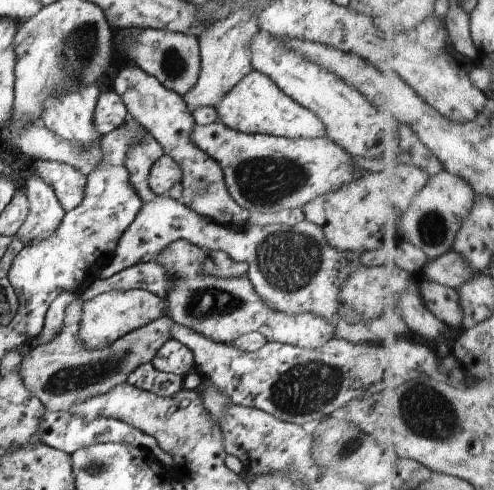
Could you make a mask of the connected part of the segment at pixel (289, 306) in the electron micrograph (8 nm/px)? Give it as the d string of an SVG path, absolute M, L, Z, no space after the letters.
M168 195L156 196L154 201L143 203L134 223L124 231L116 245L112 262L102 269L99 278L107 279L128 267L140 263L156 262L162 249L172 245L174 241L186 241L202 251L224 251L233 261L245 262L249 267L248 279L254 290L270 309L298 315L298 313L314 313L322 319L328 319L334 325L334 338L344 339L351 343L370 341L372 333L358 335L348 325L341 313L340 291L358 267L372 258L357 252L339 251L334 249L322 232L322 227L302 221L294 226L271 224L251 226L246 229L234 229L224 223L218 223L210 217L202 217L171 199Z

